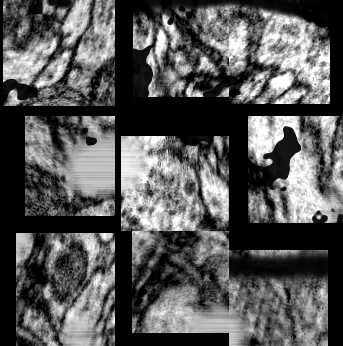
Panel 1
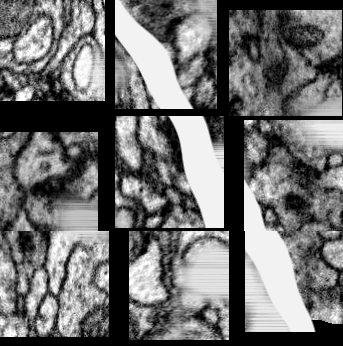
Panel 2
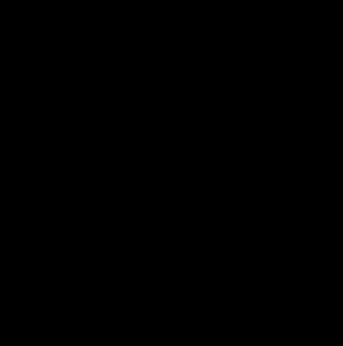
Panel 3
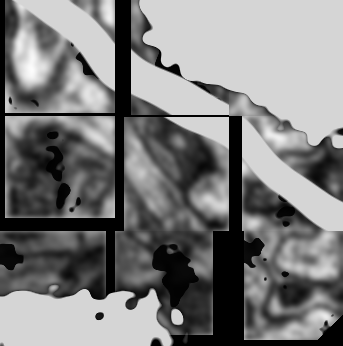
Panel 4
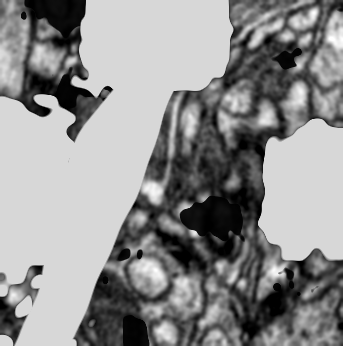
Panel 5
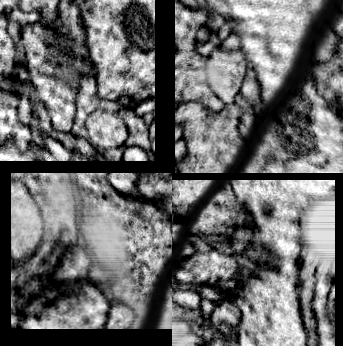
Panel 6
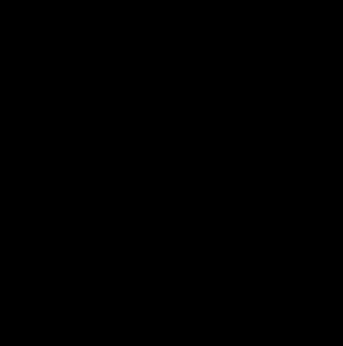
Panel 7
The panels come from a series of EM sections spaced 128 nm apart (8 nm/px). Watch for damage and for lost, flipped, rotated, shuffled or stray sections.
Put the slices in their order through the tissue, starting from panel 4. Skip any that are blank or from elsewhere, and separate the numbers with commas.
4, 5, 2, 1, 6

